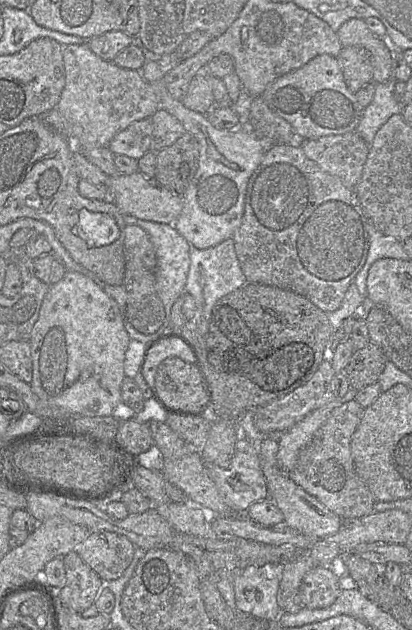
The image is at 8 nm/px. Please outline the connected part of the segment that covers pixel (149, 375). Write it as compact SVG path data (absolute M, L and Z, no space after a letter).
M172 338L157 343L147 352L143 361L142 375L150 390L155 391L155 374L158 365L168 357L179 357L192 364L197 362L196 355L179 339Z

